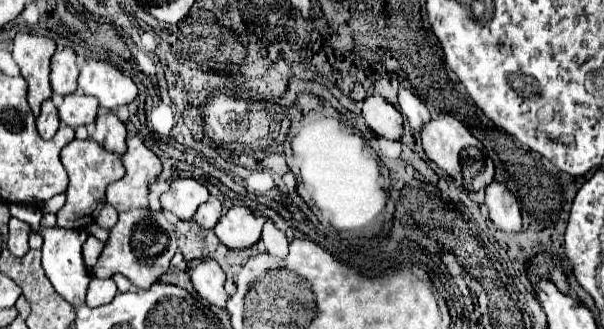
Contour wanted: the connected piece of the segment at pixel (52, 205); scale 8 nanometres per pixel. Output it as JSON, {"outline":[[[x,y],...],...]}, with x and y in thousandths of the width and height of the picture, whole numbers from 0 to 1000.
{"outline":[[[91,590],[88,602],[81,602],[78,614],[71,614],[71,626],[68,626],[68,638],[78,650],[78,644],[94,644],[101,626],[104,626],[104,614],[108,614],[108,590]]]}

